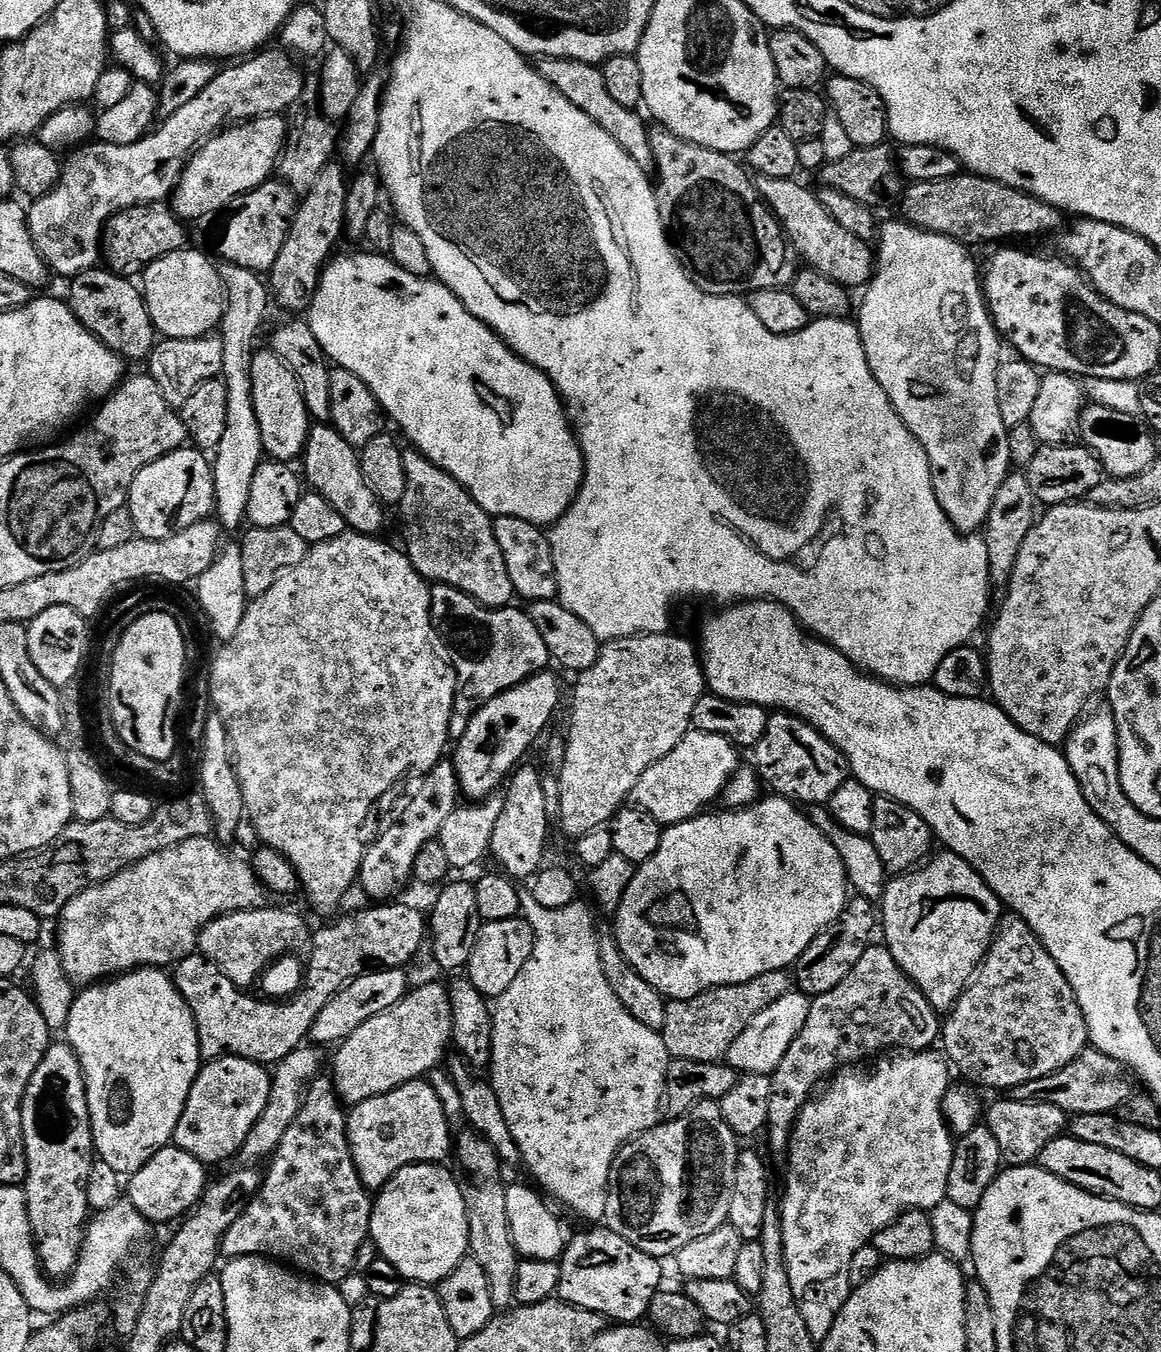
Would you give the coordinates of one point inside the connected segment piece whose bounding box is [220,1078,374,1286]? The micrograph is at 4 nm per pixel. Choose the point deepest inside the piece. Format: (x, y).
(313, 1213)

